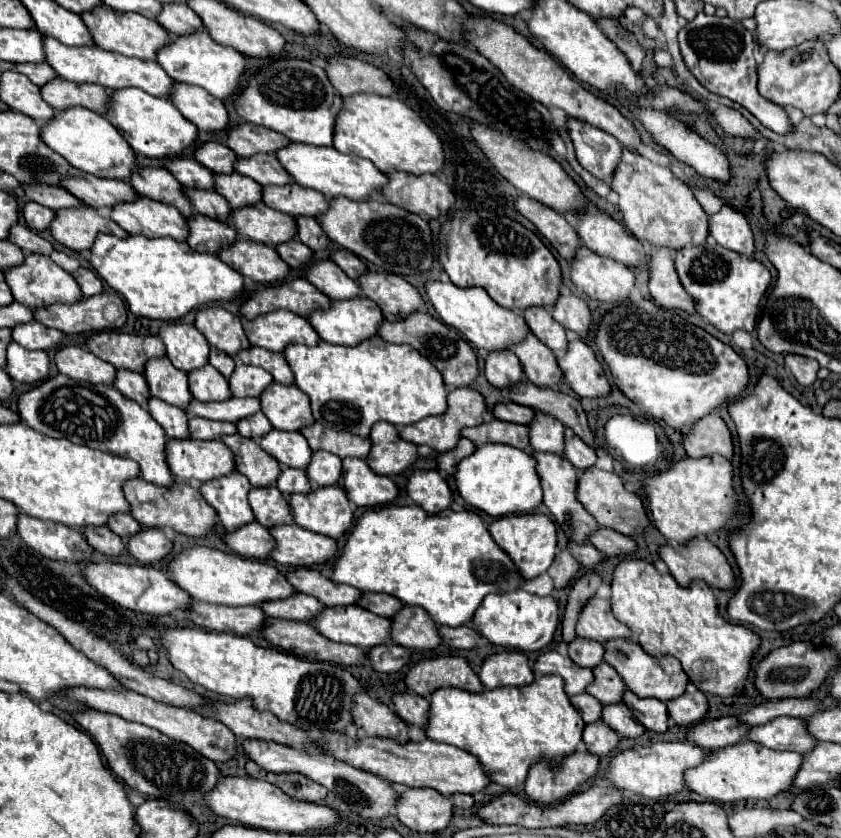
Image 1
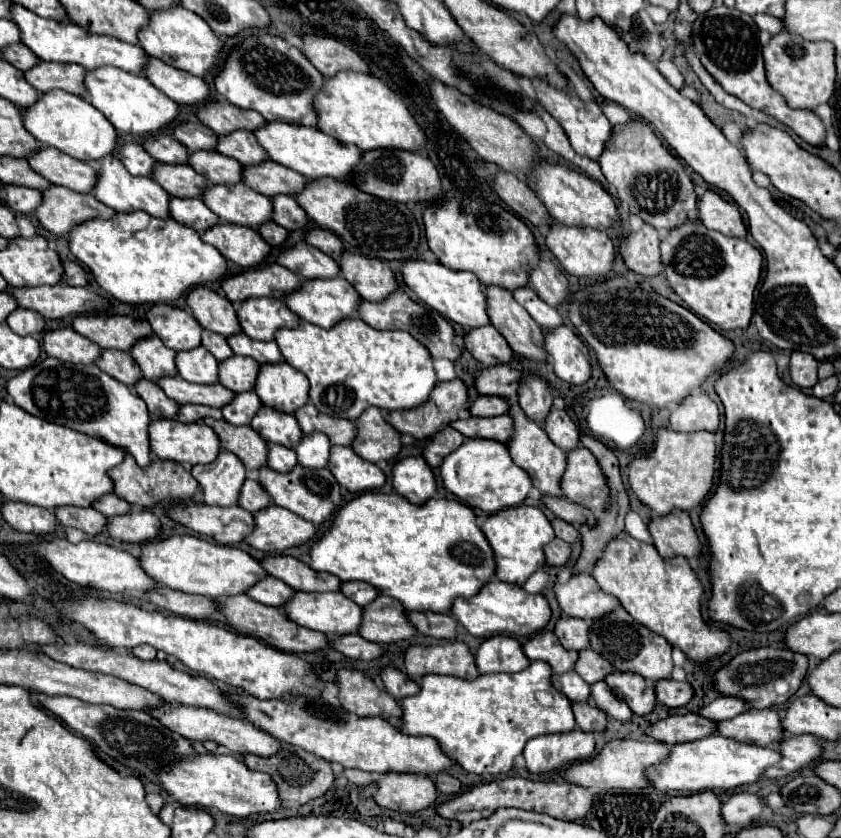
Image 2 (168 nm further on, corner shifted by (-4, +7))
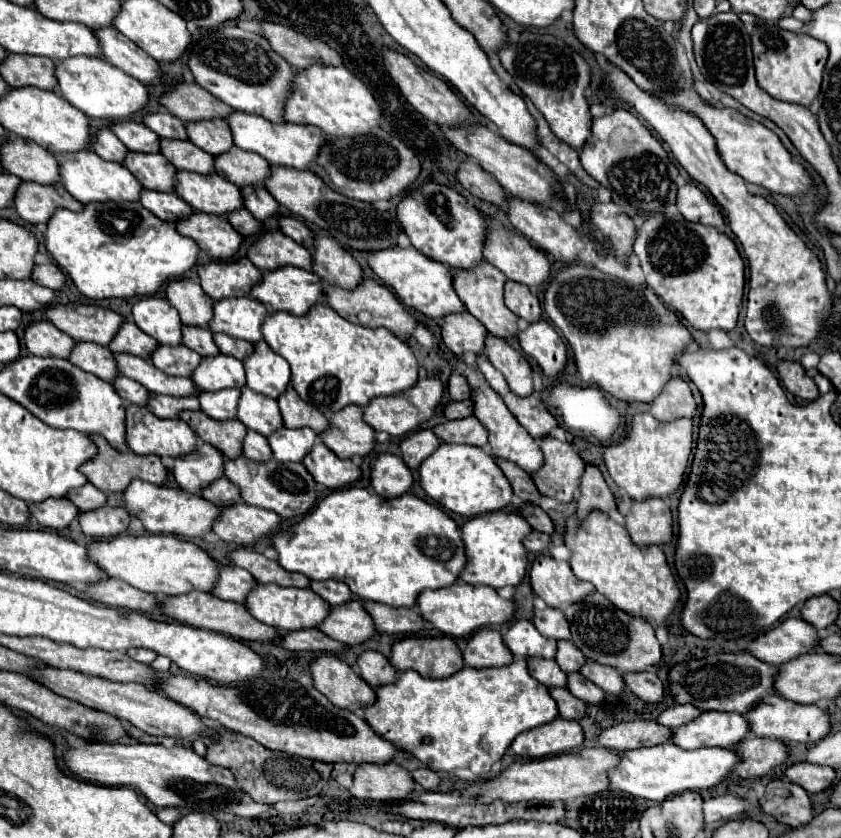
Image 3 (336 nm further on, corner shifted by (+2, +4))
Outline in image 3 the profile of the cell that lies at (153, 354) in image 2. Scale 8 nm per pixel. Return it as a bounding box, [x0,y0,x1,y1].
[108,320,158,358]

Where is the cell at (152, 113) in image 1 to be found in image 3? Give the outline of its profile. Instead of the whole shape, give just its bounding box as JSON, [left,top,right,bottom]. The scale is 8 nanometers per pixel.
[54,56,148,120]

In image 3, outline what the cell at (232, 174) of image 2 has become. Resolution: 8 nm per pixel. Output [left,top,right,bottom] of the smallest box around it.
[160,138,214,174]

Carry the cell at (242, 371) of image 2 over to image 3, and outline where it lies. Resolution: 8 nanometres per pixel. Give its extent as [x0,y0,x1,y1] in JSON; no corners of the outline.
[190,354,246,390]

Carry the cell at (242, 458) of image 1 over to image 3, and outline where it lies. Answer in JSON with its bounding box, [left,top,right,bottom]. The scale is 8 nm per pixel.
[180,410,246,458]

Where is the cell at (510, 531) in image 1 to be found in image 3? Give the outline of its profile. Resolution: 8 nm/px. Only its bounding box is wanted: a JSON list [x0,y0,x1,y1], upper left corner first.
[460,512,530,588]

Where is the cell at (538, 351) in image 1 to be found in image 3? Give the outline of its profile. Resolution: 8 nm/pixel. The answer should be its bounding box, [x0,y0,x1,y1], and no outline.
[452,262,518,338]

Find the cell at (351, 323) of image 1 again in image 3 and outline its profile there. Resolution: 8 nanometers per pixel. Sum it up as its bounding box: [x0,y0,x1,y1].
[250,266,324,316]

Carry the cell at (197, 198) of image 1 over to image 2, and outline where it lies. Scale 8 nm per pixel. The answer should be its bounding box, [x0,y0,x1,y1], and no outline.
[154,163,206,197]

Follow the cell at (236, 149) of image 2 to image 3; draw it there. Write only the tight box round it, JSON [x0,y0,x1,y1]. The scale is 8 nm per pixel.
[186,118,234,156]

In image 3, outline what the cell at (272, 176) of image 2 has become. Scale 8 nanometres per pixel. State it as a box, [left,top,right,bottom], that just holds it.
[214,146,270,188]

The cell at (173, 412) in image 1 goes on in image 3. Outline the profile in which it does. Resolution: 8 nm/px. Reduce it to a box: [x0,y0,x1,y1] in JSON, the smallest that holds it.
[112,376,148,404]

